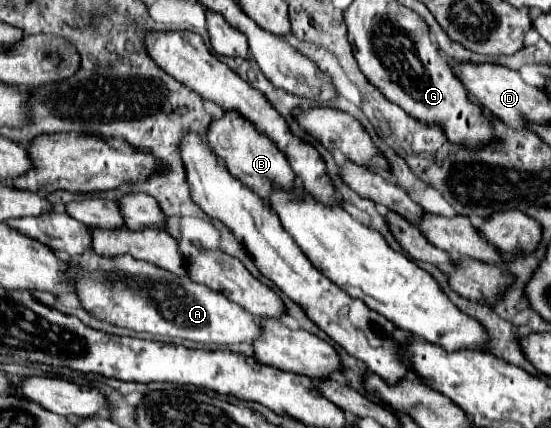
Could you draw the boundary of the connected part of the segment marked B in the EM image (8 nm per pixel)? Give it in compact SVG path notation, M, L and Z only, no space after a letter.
M224 111L222 117L210 121L208 145L212 147L212 151L218 157L222 157L226 161L228 171L236 179L240 179L244 185L248 185L256 195L260 195L260 199L264 203L268 203L274 183L278 183L280 187L286 187L286 189L294 187L296 175L294 175L286 155L272 143L272 139L268 139L264 133L256 131L252 127L252 123L248 123L248 119L244 119L242 115L236 115L236 111Z

